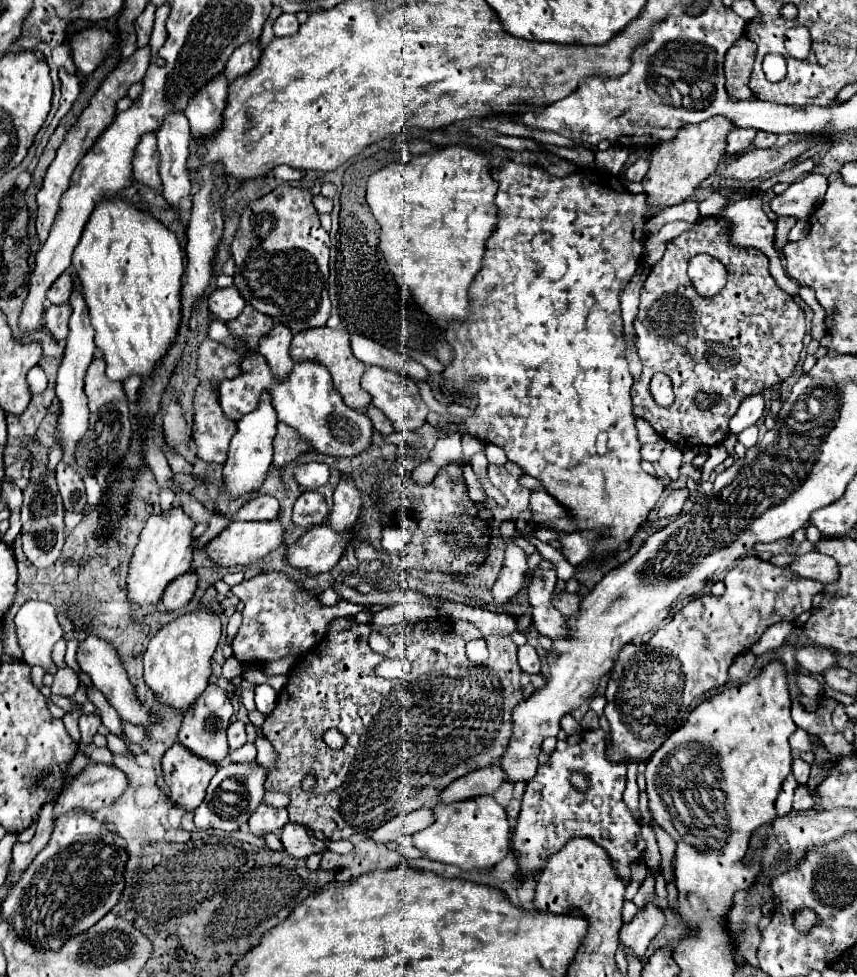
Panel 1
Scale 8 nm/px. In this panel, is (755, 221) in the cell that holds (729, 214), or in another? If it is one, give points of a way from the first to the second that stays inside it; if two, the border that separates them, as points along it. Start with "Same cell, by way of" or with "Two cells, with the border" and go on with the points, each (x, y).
Same cell, by way of (743, 214)

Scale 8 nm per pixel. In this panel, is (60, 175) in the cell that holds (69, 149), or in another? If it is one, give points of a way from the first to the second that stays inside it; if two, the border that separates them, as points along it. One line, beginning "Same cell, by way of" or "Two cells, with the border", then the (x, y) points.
Same cell, by way of (65, 162)

